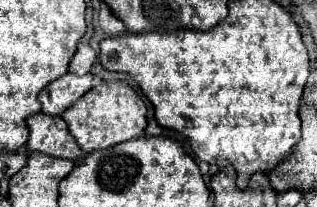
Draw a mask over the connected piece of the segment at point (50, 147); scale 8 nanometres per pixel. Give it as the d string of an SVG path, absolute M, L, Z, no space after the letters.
M37 112L27 118L27 126L31 132L27 150L43 152L43 154L73 160L73 162L81 156L81 148L69 134L69 128L61 116Z

